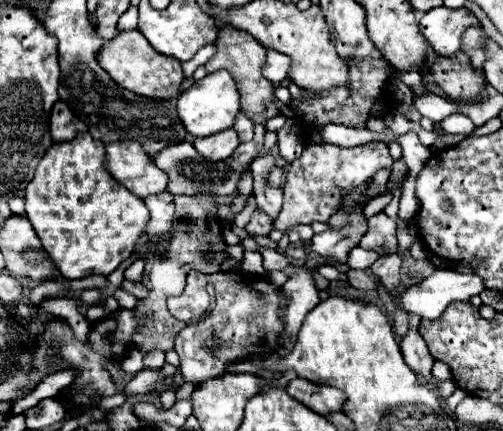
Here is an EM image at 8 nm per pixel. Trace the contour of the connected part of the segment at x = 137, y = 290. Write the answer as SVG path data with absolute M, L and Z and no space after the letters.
M124 279L124 281L122 281L122 285L120 285L120 289L126 289L126 291L128 291L130 295L134 295L136 299L146 297L146 287L144 287L142 283L134 283L134 281Z

